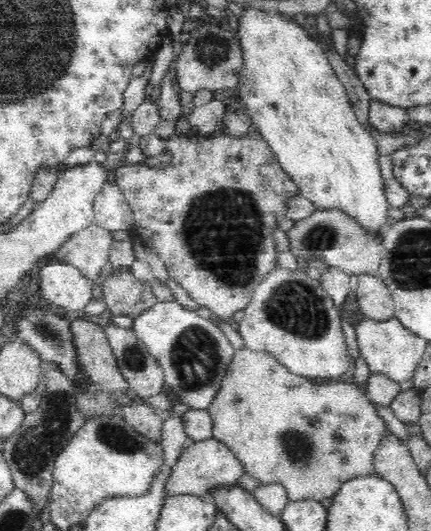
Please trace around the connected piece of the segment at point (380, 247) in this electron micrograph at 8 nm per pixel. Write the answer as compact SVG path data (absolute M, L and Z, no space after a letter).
M316 209L312 216L294 221L287 235L290 250L296 256L320 258L329 267L342 269L352 278L355 275L379 276L384 250L383 235L368 233L354 217L340 209Z

